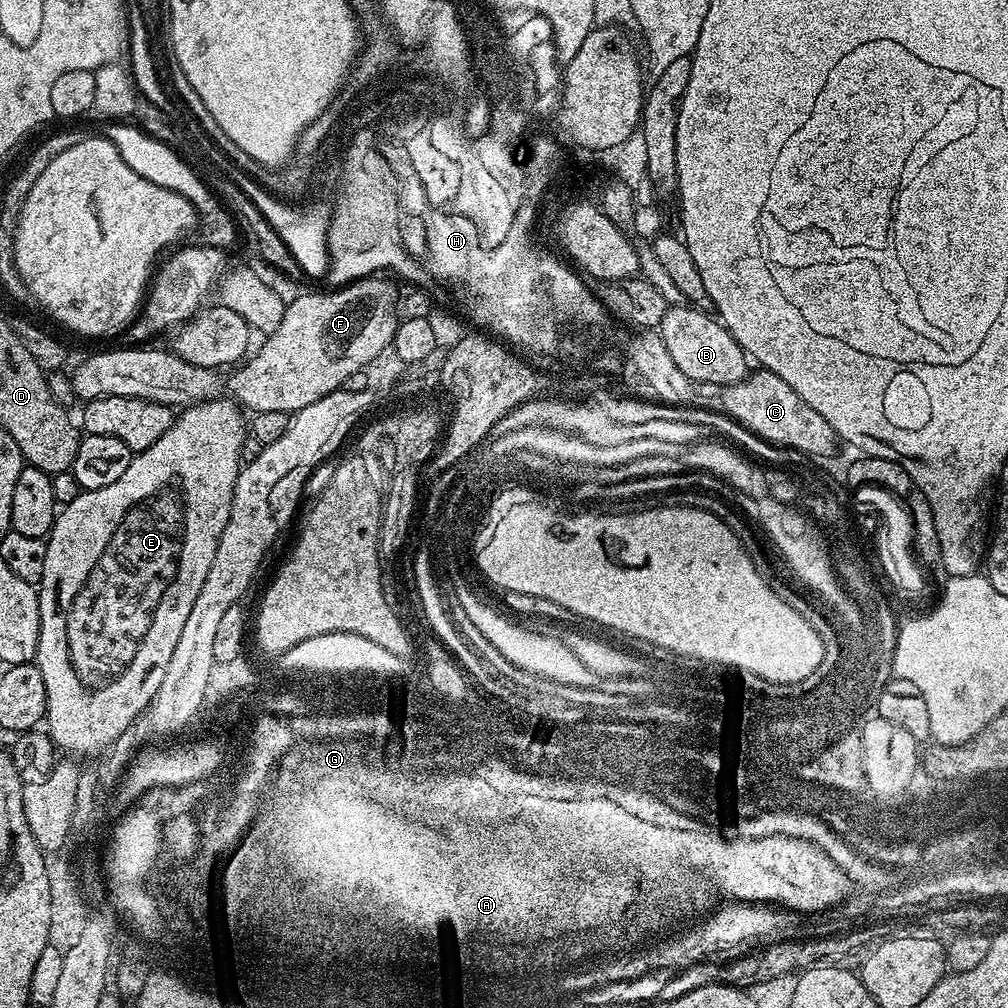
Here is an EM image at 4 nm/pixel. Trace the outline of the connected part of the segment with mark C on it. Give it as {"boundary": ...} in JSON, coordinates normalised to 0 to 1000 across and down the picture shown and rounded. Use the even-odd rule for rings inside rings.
{"boundary":[[[746,367],[738,376],[721,382],[715,389],[718,389],[714,393],[718,400],[717,408],[765,441],[785,445],[790,450],[799,448],[802,452],[821,452],[831,441],[827,423],[823,423],[823,419],[819,419],[812,407],[796,399],[796,395],[788,391],[788,386],[772,375],[772,371]]]}

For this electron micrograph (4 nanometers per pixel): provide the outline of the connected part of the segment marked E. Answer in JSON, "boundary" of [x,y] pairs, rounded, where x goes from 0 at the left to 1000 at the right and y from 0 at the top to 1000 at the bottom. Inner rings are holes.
{"boundary":[[[229,396],[201,397],[198,401],[188,401],[172,416],[169,427],[153,438],[144,448],[136,448],[118,476],[101,485],[80,487],[68,500],[59,505],[56,519],[46,533],[45,565],[38,578],[41,607],[41,625],[34,658],[46,677],[46,727],[57,743],[64,742],[75,750],[90,752],[98,748],[109,736],[129,720],[133,708],[153,692],[157,681],[165,673],[169,652],[181,633],[181,621],[192,602],[192,593],[208,569],[208,558],[212,558],[212,546],[216,546],[216,534],[224,526],[228,514],[234,475],[240,463],[238,447],[244,434],[244,417],[238,414],[239,406]]]}

